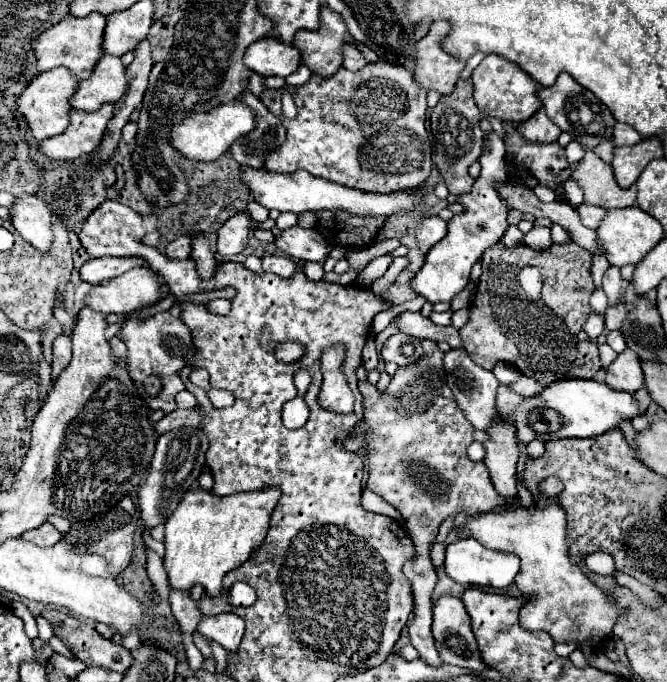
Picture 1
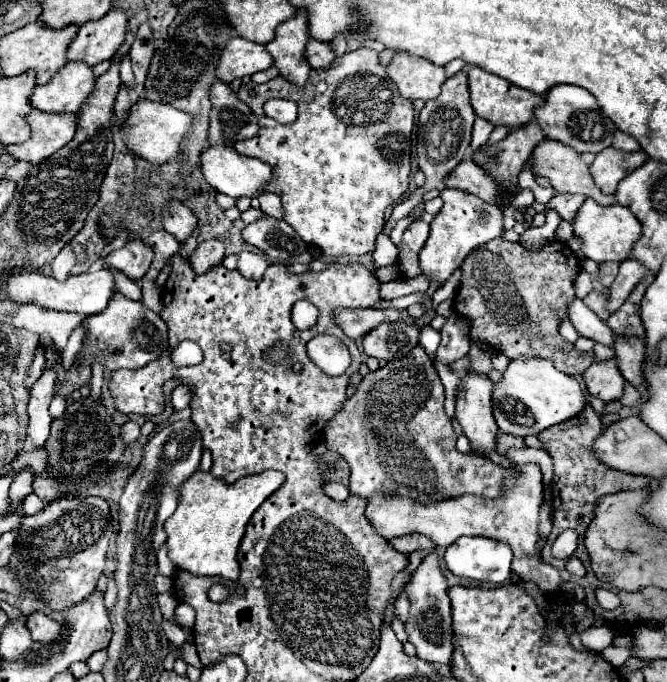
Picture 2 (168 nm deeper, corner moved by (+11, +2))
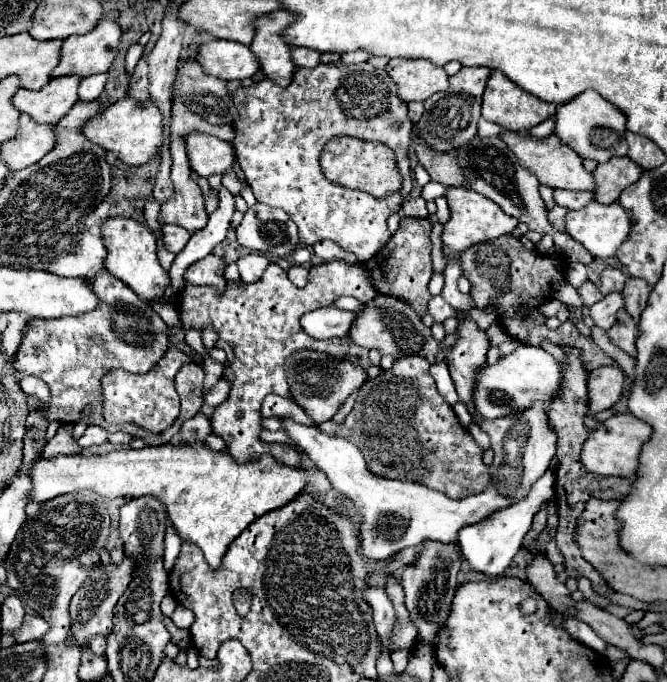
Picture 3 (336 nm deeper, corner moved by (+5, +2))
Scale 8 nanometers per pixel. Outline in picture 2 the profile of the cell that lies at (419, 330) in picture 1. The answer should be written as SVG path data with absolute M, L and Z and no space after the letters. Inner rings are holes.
M336 310L334 320L336 324L344 330L344 334L356 342L360 342L364 338L364 334L368 334L374 326L378 326L384 320L406 320L406 322L414 322L412 316L408 316L406 310Z

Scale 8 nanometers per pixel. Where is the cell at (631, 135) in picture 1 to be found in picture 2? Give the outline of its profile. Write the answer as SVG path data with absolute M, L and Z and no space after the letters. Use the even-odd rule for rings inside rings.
M616 130L616 134L614 134L614 148L622 150L622 152L636 152L636 150L640 150L640 144L630 134L626 134L622 130Z

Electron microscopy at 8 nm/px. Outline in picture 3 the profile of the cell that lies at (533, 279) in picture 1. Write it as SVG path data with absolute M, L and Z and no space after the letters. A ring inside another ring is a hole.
M504 234L496 240L482 242L478 246L472 246L466 254L460 256L462 272L470 280L470 296L478 308L488 308L494 306L498 310L498 322L502 328L522 344L530 346L540 346L542 342L552 342L556 346L566 346L566 348L576 348L580 350L580 360L586 368L586 372L614 364L614 360L598 348L590 338L584 338L578 328L570 322L564 322L556 330L550 330L546 326L546 316L540 312L540 304L552 296L556 286L568 284L564 276L564 260L558 256L542 256L536 254L536 250L526 250L524 244L512 236Z

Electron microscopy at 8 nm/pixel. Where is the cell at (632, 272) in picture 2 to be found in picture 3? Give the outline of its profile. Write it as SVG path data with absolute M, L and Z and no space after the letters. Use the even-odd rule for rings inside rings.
M612 292L604 296L604 300L590 306L590 316L594 318L596 326L600 326L602 330L610 330L612 324L616 322L616 312L620 308L624 308L624 296L622 292Z

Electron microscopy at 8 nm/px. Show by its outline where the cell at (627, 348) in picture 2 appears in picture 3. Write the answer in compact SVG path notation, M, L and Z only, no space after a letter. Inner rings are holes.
M626 310L618 312L616 324L608 330L610 340L622 348L628 356L636 358L636 338L638 338L638 324L626 314Z

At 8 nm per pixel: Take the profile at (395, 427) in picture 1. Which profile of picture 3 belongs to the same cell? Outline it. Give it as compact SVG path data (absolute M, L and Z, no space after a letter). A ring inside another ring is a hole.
M408 356L398 358L390 370L382 370L378 378L366 380L360 390L352 412L344 422L322 422L318 426L328 436L340 436L354 442L366 464L376 476L402 480L402 482L420 482L432 490L444 492L450 498L464 498L470 494L480 494L488 484L488 466L482 462L482 448L476 444L470 432L458 422L452 406L438 394L436 382L430 376L430 364L426 358Z

